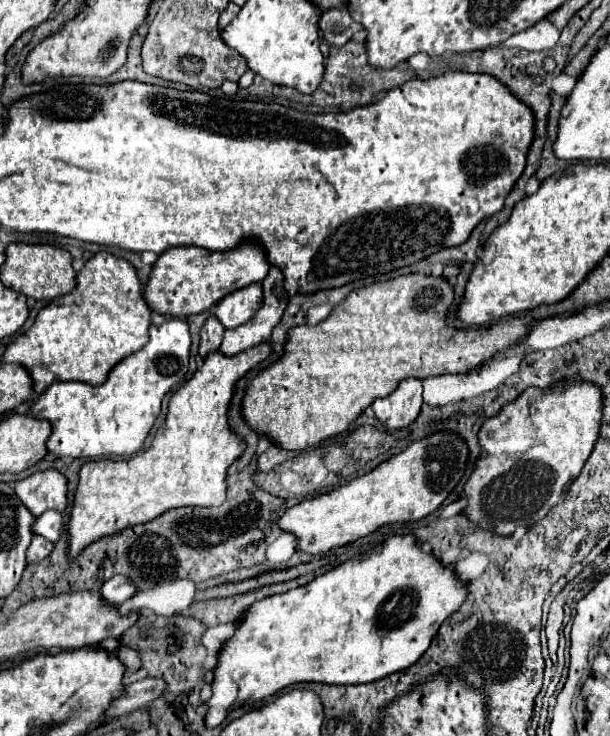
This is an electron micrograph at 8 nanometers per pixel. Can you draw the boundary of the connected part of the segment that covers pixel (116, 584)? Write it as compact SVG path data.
M115 575L115 577L111 577L109 581L105 581L105 583L101 585L99 593L101 593L101 597L103 597L109 605L117 607L117 605L121 605L123 601L127 601L129 597L135 595L135 587L133 587L133 583L131 583L127 577Z

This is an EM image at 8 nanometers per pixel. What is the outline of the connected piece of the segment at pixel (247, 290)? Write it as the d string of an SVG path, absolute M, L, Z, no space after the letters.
M251 283L229 293L215 305L215 317L225 329L237 329L245 321L249 321L249 317L253 317L253 313L257 313L257 309L261 307L261 293L263 291L259 283Z

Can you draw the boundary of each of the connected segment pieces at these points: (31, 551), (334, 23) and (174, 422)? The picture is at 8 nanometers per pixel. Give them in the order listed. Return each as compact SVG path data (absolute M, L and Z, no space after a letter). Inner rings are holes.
M35 535L29 549L27 549L27 563L37 563L37 561L45 559L51 553L51 549L53 549L51 541L47 541L45 537Z
M327 9L321 13L319 21L321 33L329 45L341 47L345 45L357 31L361 31L361 25L353 21L347 9Z
M261 343L235 357L225 357L219 351L209 353L203 367L171 395L165 421L149 449L125 461L101 459L87 461L81 467L71 515L65 519L71 559L93 541L153 521L169 509L189 505L217 507L225 501L225 471L245 449L243 441L229 431L227 405L235 381L265 359L269 351L269 345Z

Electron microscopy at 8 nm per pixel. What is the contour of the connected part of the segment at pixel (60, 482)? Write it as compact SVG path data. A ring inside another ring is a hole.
M57 469L37 471L17 481L13 489L35 517L47 509L65 511L67 507L67 479Z

